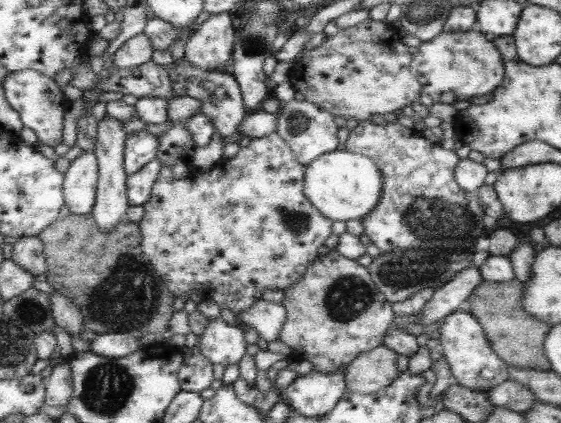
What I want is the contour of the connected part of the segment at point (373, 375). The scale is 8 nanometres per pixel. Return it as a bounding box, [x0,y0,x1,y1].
[344,345,397,394]

